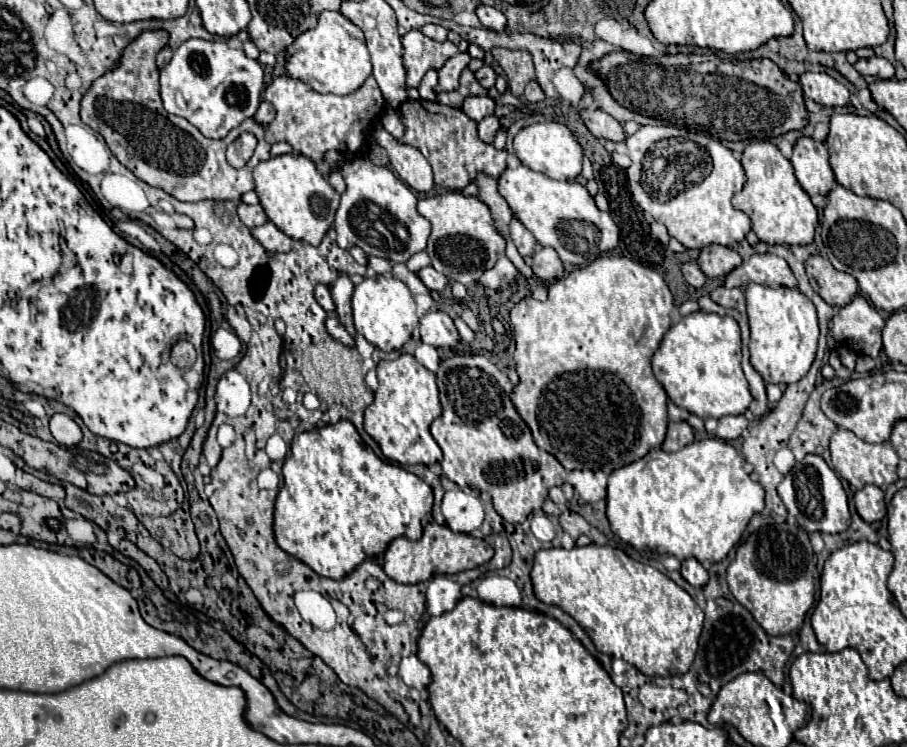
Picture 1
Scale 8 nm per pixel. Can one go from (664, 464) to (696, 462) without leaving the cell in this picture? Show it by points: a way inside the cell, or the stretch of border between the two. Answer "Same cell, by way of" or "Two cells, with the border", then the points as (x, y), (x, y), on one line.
Same cell, by way of (687, 459)

